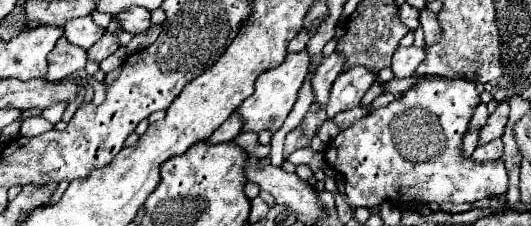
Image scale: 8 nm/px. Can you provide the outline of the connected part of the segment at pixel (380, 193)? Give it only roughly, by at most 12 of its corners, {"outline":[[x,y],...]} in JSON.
{"outline":[[424,78],[326,148],[350,206],[502,196],[462,158],[480,96]]}

